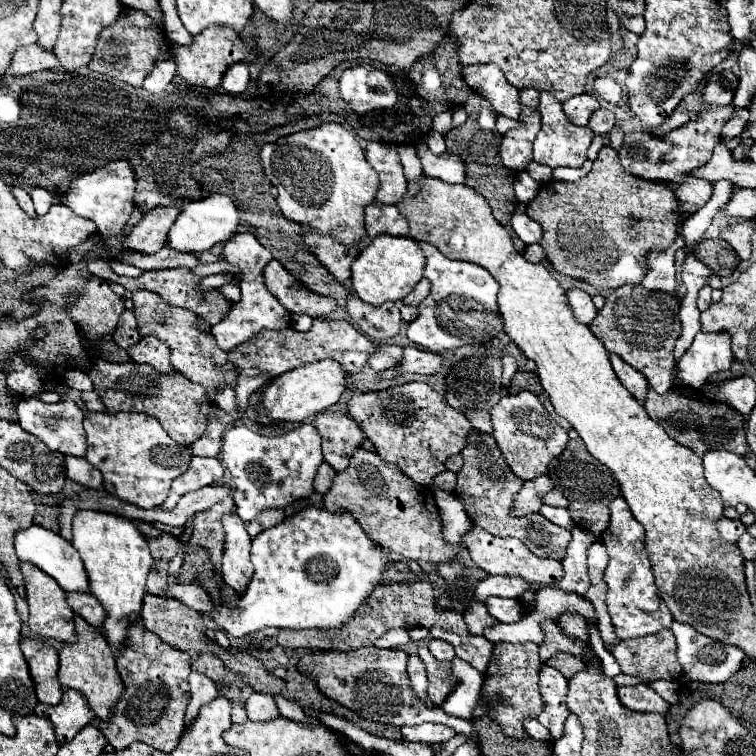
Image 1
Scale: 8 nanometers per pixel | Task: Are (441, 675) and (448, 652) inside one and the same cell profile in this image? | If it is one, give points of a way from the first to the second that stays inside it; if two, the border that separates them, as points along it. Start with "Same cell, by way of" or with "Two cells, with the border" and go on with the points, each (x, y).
Two cells, with the border (426, 645), (430, 649), (432, 656), (434, 656), (436, 660), (451, 661)

